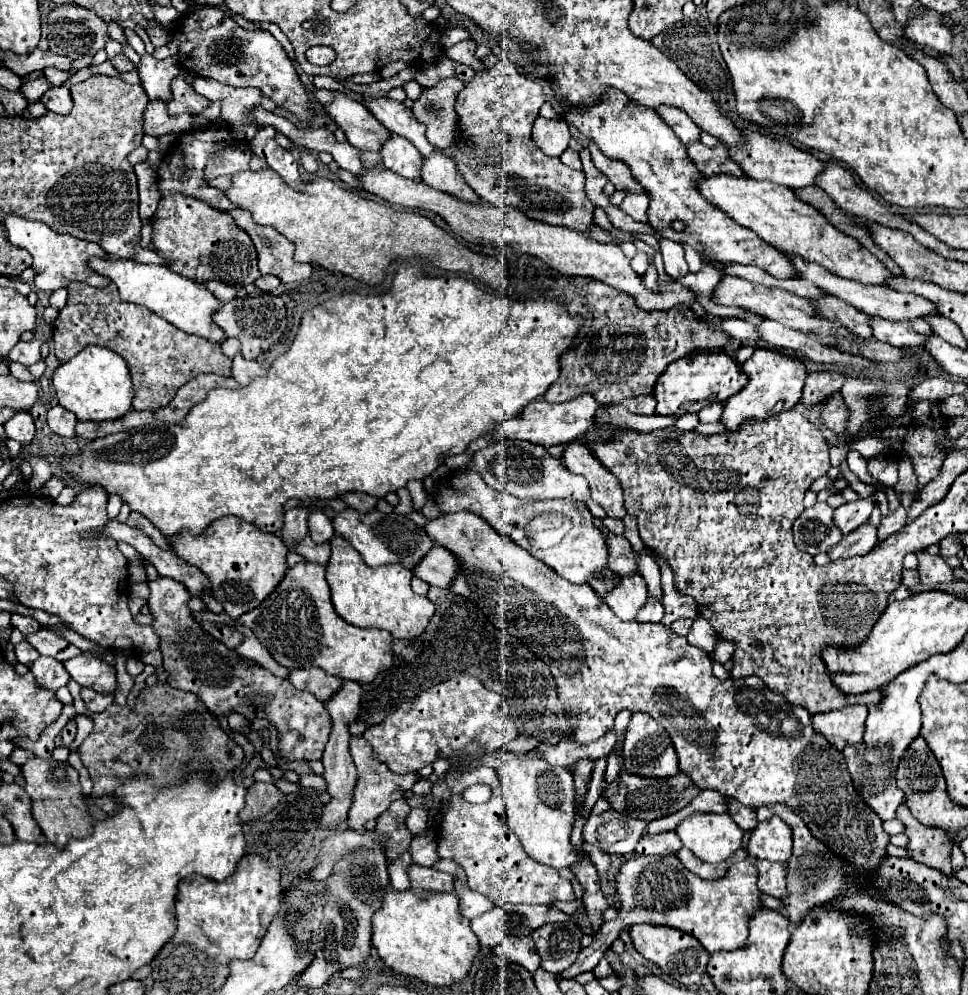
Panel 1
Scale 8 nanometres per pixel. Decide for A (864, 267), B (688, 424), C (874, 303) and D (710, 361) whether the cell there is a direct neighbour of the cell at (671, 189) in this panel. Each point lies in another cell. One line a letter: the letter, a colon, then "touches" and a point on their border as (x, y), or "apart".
A: touches (737, 222)
B: apart
C: touches (795, 267)
D: apart

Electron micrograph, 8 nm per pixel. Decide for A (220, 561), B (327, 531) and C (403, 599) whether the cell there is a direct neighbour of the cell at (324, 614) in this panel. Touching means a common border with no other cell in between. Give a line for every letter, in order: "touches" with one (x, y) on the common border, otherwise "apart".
A: touches (260, 603)
B: apart
C: touches (343, 618)

